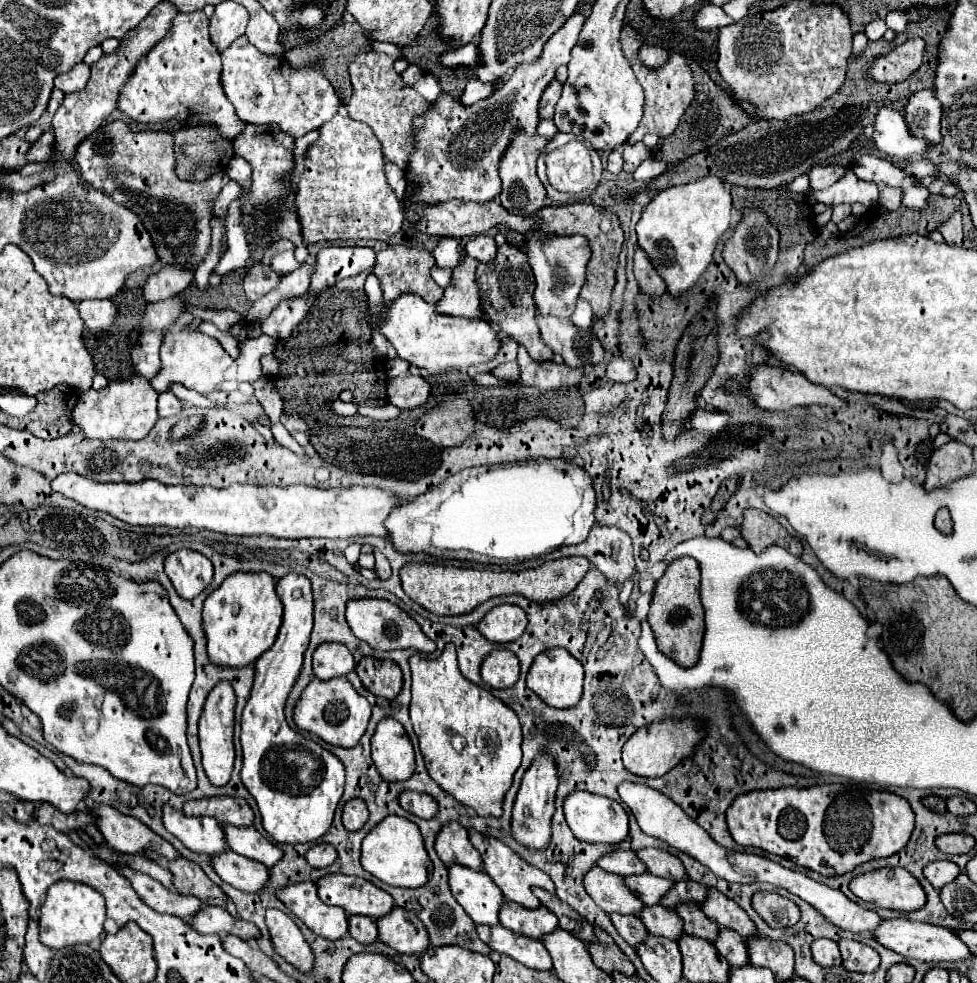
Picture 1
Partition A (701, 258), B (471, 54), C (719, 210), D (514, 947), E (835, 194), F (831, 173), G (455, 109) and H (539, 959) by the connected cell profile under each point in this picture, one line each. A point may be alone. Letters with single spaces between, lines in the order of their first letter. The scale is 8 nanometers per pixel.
A C
B
D H
E
F
G

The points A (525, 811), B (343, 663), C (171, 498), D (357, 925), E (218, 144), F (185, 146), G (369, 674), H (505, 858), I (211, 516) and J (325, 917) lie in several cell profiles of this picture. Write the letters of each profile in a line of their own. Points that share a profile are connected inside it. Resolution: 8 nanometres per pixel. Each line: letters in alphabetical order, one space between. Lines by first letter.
A
B
C I
D
E F
G
H
J

